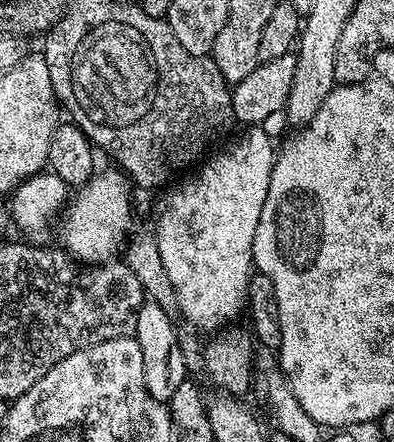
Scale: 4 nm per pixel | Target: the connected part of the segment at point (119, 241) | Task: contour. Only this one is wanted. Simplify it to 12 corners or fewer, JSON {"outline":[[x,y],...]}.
{"outline":[[114,175],[77,187],[61,249],[82,264],[117,259],[130,202]]}

